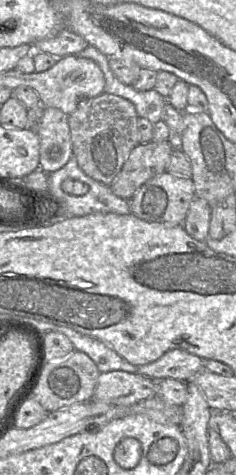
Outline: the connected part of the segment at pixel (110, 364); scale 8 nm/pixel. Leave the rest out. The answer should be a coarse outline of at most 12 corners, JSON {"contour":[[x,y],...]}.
{"contour":[[54,326],[100,373],[137,373],[105,343],[70,328]]}

